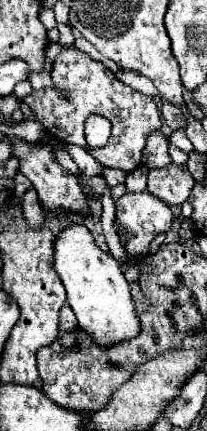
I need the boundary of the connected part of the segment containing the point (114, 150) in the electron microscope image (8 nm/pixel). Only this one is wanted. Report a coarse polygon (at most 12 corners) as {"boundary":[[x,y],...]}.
{"boundary":[[75,47],[53,59],[53,87],[23,99],[47,133],[89,149],[91,113],[113,125],[103,167],[141,165],[161,127],[153,97]]}

